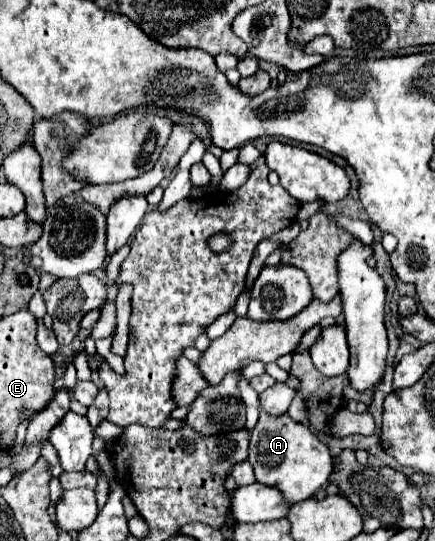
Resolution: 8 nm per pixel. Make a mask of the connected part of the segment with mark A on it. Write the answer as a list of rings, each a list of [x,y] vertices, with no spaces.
[[[259,409],[259,421],[251,431],[251,447],[249,447],[249,463],[255,469],[255,477],[259,483],[269,487],[279,487],[291,503],[305,501],[313,497],[319,489],[323,489],[333,473],[333,455],[327,443],[321,441],[317,433],[309,427],[293,421],[287,413],[285,415],[269,415],[267,411]]]

